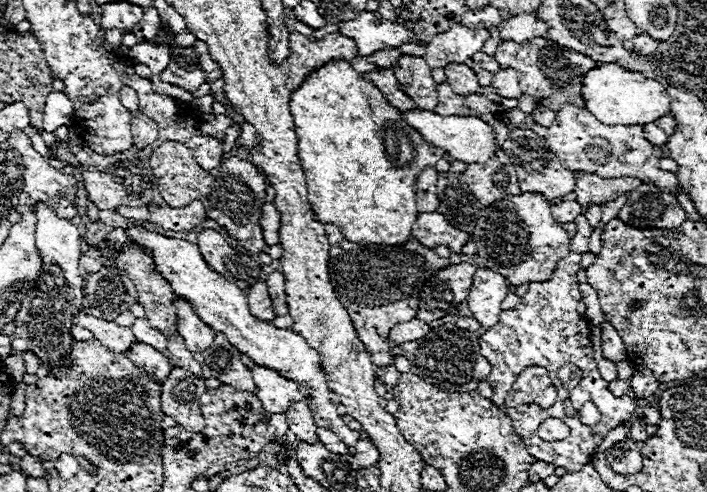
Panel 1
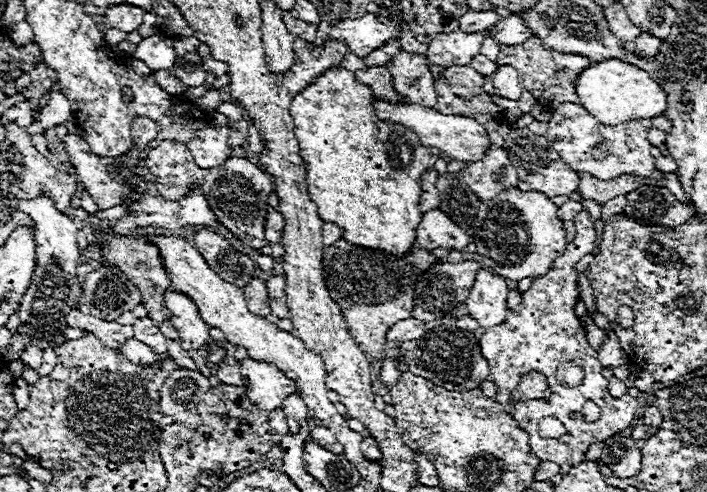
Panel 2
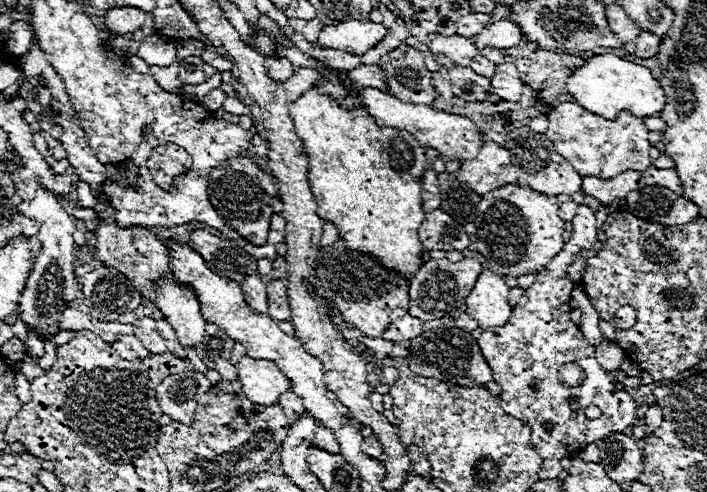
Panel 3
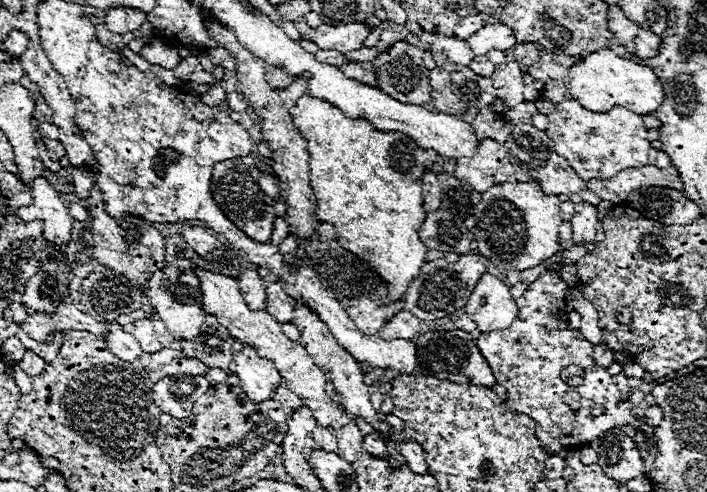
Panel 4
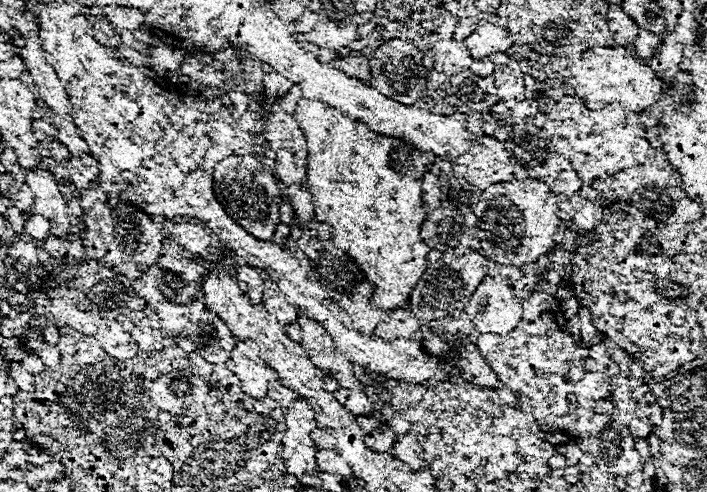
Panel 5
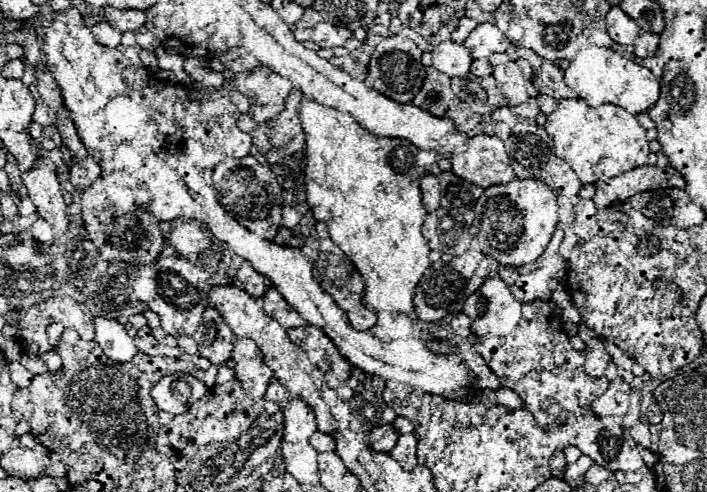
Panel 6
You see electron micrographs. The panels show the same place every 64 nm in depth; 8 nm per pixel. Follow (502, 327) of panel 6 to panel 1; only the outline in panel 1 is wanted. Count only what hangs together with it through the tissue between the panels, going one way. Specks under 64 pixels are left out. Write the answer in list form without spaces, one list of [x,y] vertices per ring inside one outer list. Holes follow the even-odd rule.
[[[478,268],[474,274],[474,284],[470,288],[470,296],[466,300],[470,312],[486,330],[500,320],[500,304],[508,294],[508,282],[504,276],[488,270]]]

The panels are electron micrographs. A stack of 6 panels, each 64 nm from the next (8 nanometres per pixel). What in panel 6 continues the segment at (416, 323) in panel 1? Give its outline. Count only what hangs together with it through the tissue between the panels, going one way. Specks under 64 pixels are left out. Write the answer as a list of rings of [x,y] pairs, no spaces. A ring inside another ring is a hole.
[[[376,312],[376,326],[370,332],[376,338],[392,342],[396,338],[408,338],[412,334],[416,316],[406,316],[400,312]]]

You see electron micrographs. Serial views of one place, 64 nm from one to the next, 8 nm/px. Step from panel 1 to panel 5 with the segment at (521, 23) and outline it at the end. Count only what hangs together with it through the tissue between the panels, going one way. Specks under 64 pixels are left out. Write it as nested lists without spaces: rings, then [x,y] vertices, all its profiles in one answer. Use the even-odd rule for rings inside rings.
[[[482,22],[474,30],[474,34],[470,34],[470,38],[464,40],[464,44],[468,46],[474,58],[482,58],[488,56],[490,52],[498,52],[498,50],[504,52],[512,44],[512,38],[504,28],[492,22]]]

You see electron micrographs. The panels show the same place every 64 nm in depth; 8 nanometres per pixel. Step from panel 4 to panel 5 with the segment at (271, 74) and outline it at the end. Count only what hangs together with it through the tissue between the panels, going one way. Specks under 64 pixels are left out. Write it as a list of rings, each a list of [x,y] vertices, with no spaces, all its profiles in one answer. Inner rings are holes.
[[[270,66],[264,70],[264,92],[266,92],[266,98],[278,100],[282,94],[286,94],[292,88],[292,84],[294,82],[290,82],[290,78],[286,78],[284,74],[278,74]]]

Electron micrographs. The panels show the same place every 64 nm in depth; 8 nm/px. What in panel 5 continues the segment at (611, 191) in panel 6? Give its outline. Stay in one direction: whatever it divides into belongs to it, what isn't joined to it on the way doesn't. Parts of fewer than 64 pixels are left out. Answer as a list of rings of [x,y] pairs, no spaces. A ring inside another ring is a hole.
[[[642,164],[632,166],[630,170],[622,170],[606,180],[594,180],[592,186],[602,192],[610,200],[628,198],[632,192],[636,192],[646,186],[677,186],[682,188],[682,179],[678,171],[665,172],[656,167]]]

